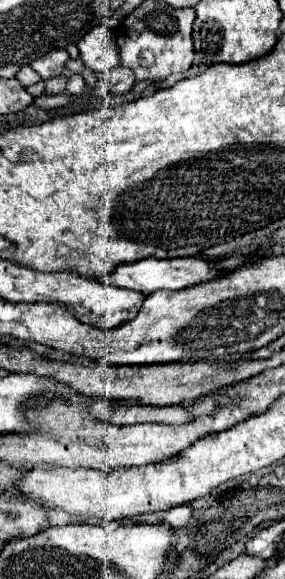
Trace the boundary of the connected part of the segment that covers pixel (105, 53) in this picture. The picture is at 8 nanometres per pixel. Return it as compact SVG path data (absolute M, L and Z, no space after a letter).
M105 24L97 26L95 30L87 32L79 42L77 48L81 52L81 60L87 68L107 74L119 66L119 48L111 40L111 34Z

